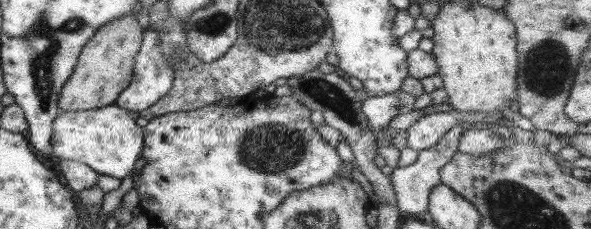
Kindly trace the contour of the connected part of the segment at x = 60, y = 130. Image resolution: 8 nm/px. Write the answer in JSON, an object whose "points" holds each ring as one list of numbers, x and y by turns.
{"points":[[114,105,92,111,61,113,54,121,50,152,55,160,76,161,95,170,122,180,134,170,136,162,142,159,144,131,130,112]]}

